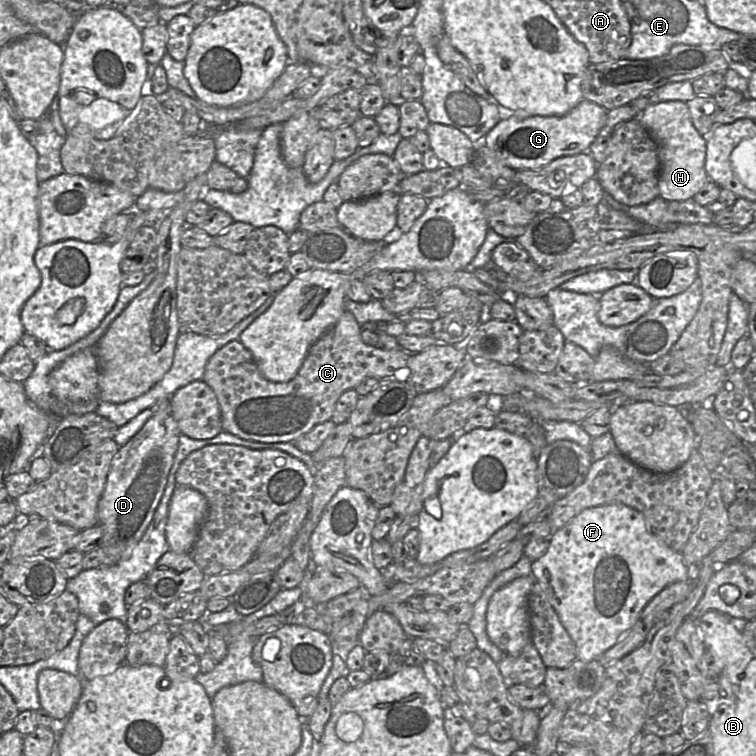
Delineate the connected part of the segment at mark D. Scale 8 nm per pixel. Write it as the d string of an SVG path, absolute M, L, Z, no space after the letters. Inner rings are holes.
M169 398L168 400L162 399L159 408L155 408L153 405L151 409L153 416L126 445L119 448L113 458L105 488L98 503L98 525L103 530L102 545L118 549L121 560L129 557L129 552L141 540L154 517L167 484L181 434L178 424L171 414Z

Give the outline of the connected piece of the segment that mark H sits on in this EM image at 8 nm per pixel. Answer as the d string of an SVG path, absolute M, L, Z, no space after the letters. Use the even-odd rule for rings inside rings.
M671 100L651 104L640 113L639 121L658 146L659 196L668 202L693 198L709 181L705 170L707 137L694 127L686 102Z

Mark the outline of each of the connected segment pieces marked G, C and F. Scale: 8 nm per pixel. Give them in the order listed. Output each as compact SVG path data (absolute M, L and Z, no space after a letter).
M583 99L577 106L562 116L517 116L501 120L485 136L482 144L489 148L505 166L514 170L539 169L556 158L588 152L589 146L598 137L606 124L607 110Z
M345 309L336 324L310 347L296 376L283 383L267 380L261 374L251 352L238 339L217 350L208 360L202 380L216 395L221 410L223 431L257 442L293 443L316 425L329 421L340 395L349 389L355 389L364 379L373 377L379 381L397 378L399 381L407 381L407 362L410 353L401 349L386 351L367 345L361 339L361 331L361 325L354 315Z
M611 503L583 510L549 538L547 551L532 562L535 582L545 591L548 600L576 647L578 660L599 659L634 625L647 603L669 584L691 580L691 570L680 552L674 551L653 535L642 513L620 503Z

